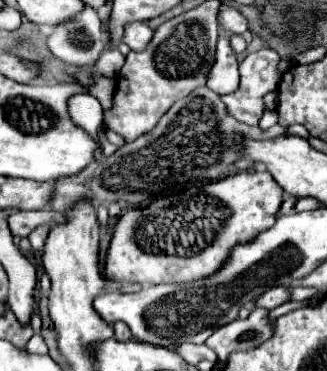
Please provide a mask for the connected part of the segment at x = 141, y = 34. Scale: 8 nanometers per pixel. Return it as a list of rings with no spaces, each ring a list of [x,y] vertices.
[[[130,22],[126,28],[124,28],[124,36],[122,38],[128,38],[130,42],[142,42],[142,50],[148,46],[148,40],[152,38],[152,30],[146,22]]]

